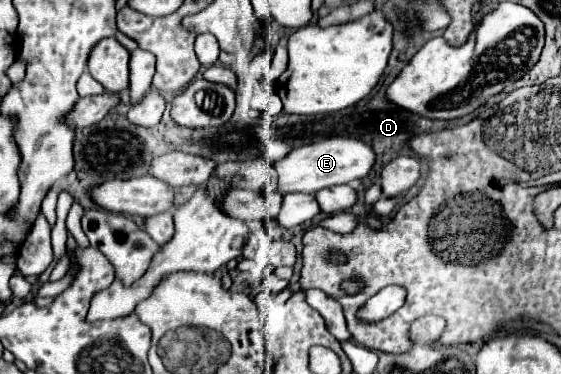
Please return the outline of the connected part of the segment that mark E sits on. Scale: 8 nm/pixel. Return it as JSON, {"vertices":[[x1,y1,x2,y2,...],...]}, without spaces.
{"vertices":[[327,137,303,147,297,147,289,157,277,163,279,175,279,189,281,193,317,193,325,187,351,183,355,179,365,179,375,165,375,151,371,145,363,143,361,139,351,137]]}

